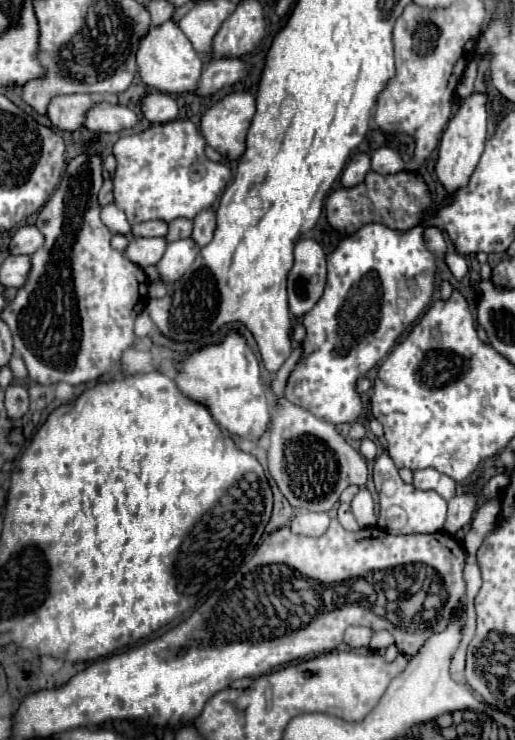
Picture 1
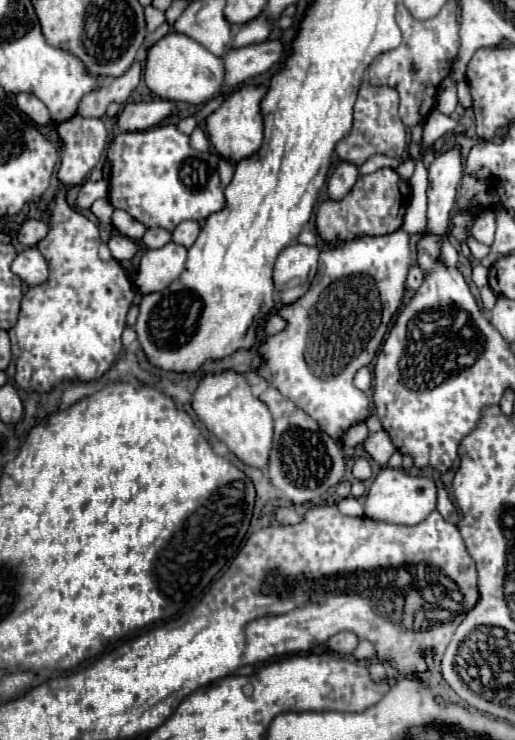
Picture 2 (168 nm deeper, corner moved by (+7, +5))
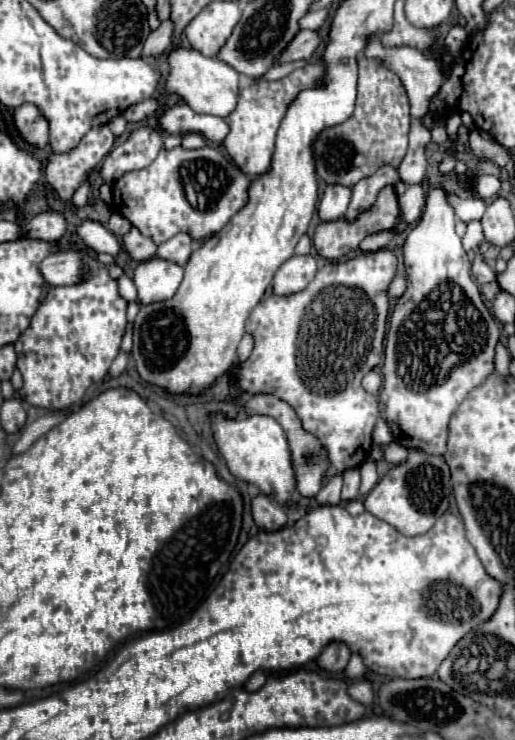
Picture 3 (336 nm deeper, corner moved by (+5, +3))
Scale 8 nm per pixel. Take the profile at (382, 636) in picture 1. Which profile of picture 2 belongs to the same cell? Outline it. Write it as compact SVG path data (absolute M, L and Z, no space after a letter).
M360 640L360 644L352 652L352 656L356 660L370 660L370 658L374 658L374 646L368 640Z

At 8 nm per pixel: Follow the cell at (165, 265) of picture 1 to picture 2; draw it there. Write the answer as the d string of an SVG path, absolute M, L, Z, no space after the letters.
M168 242L164 248L146 250L140 260L138 276L136 276L136 290L140 294L162 292L180 276L186 262L186 248L174 242Z

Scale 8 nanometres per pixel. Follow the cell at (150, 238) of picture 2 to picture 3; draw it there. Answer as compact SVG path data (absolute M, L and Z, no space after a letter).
M132 228L130 234L126 234L122 238L122 244L124 244L124 248L128 250L128 254L136 262L144 262L146 258L152 258L156 254L156 250L158 250L158 244L152 238L142 236L136 228Z

